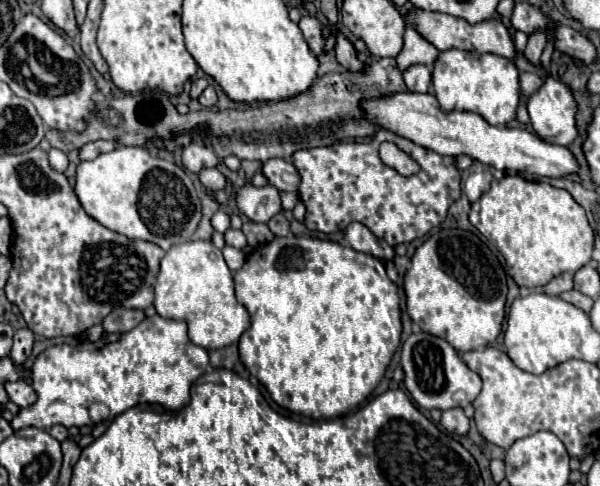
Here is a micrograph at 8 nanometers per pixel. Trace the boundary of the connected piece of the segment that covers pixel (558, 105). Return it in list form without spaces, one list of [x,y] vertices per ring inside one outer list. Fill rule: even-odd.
[[[549,41],[541,55],[541,65],[548,71],[548,75],[544,80],[544,85],[540,87],[540,91],[536,95],[530,97],[528,101],[528,115],[530,115],[530,125],[534,129],[534,133],[554,145],[570,145],[576,139],[576,101],[572,99],[570,89],[560,81],[554,79],[549,73],[552,60],[552,54],[555,51],[553,42]]]

